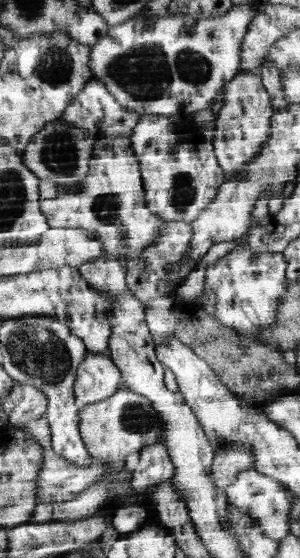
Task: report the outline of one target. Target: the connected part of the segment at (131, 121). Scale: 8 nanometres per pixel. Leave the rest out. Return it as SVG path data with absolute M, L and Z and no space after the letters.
M92 80L86 84L86 88L75 97L75 100L67 107L62 119L76 127L83 127L95 138L117 138L117 136L131 137L134 128L139 124L142 115L131 112L125 108L107 88L105 82Z

